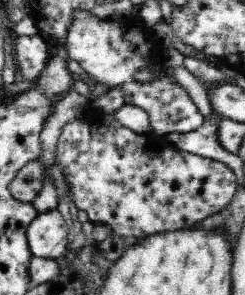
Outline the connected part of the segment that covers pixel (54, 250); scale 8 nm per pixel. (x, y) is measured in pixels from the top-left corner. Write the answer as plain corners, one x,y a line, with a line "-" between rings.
57,209
40,212
28,225
28,244
34,257
57,260
68,251
68,227

